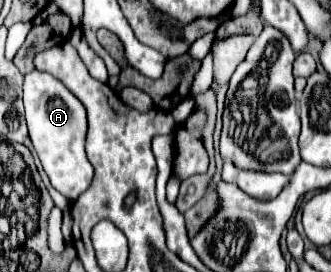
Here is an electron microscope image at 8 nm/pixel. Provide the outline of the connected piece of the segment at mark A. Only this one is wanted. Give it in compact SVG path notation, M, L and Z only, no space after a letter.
M31 71L25 75L23 83L23 103L25 119L29 125L29 137L41 159L45 173L51 179L51 185L67 197L67 207L63 211L63 237L71 241L71 205L81 193L91 185L93 167L85 153L87 139L87 111L83 103L53 75L45 71Z

